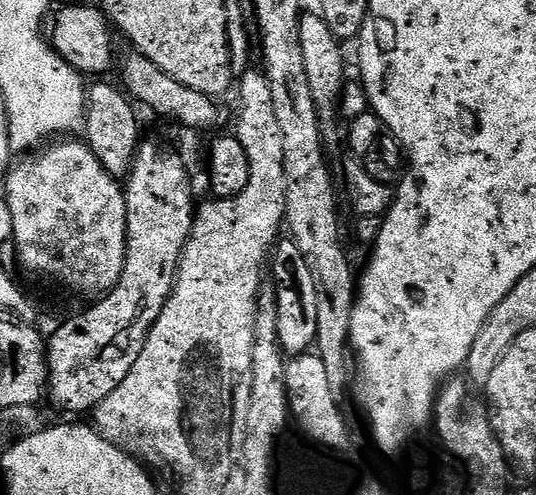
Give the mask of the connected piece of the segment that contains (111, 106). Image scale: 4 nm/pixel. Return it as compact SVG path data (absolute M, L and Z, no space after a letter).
M101 79L88 86L83 137L101 166L112 177L125 179L133 169L133 161L143 144L143 136L141 137L141 125L137 122L138 110L134 102L116 84L114 85L108 85L105 79Z

